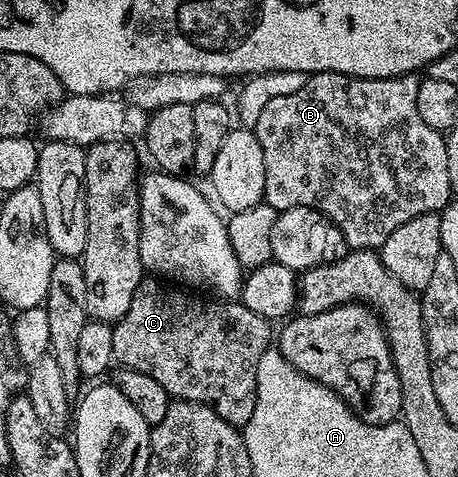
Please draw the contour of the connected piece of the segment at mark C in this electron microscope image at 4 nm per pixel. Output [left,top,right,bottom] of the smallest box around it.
[112,279,272,427]

